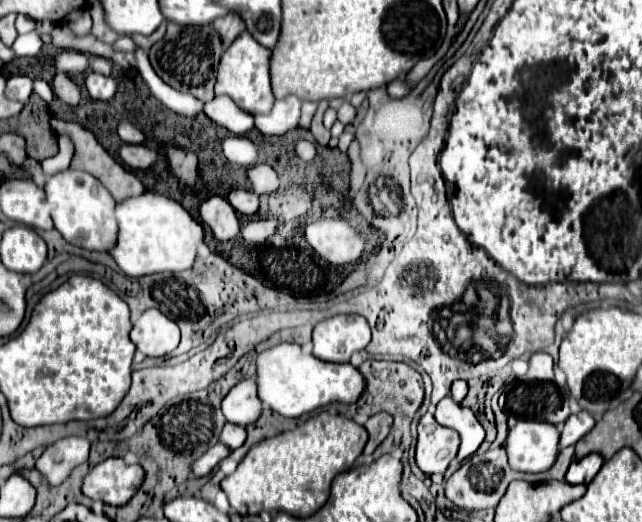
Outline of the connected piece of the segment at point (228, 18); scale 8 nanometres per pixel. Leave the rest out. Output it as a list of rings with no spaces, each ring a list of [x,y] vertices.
[[[227,13],[225,17],[215,19],[213,25],[215,25],[215,29],[221,33],[221,37],[223,37],[223,41],[225,41],[225,47],[229,47],[229,45],[237,39],[237,35],[241,35],[241,33],[245,31],[243,19],[239,19],[239,15],[235,15],[235,13],[233,13],[233,15]]]

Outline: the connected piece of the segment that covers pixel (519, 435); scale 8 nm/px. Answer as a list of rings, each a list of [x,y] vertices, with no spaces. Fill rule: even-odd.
[[[520,419],[507,437],[509,465],[523,473],[545,473],[559,453],[557,425]]]

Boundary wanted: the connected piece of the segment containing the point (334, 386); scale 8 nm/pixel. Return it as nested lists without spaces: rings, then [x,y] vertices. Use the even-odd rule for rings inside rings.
[[[279,343],[257,357],[257,395],[283,417],[299,417],[327,403],[355,403],[365,389],[363,375],[351,363],[327,363],[305,355],[295,343]]]

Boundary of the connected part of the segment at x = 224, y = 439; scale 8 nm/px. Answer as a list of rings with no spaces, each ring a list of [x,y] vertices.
[[[225,423],[219,441],[221,441],[225,447],[229,447],[229,449],[233,451],[233,449],[237,449],[237,447],[243,445],[245,435],[247,435],[247,433],[245,433],[243,427],[237,427],[237,425],[233,425],[233,423]]]

